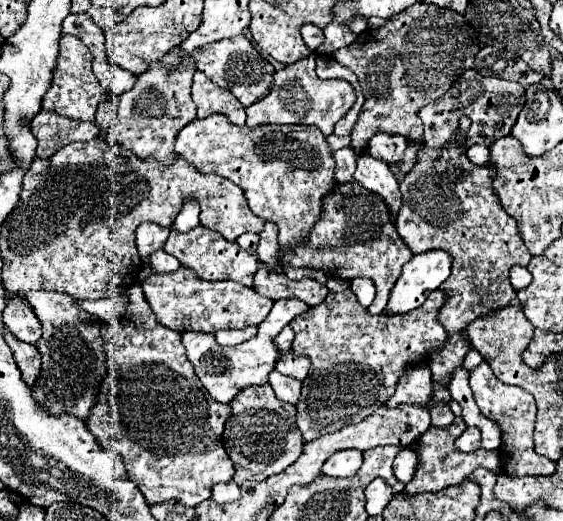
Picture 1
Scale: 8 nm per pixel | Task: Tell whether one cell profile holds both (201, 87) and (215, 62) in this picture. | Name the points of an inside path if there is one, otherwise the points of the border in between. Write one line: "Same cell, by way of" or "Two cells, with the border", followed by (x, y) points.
Two cells, with the border (197, 69), (203, 72), (215, 85), (230, 90), (242, 103), (242, 106), (245, 107)

